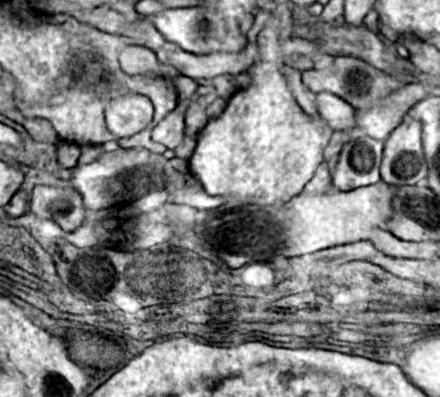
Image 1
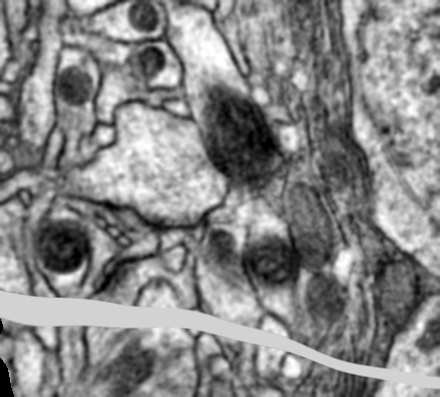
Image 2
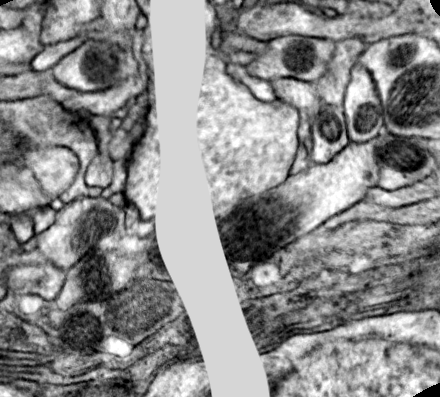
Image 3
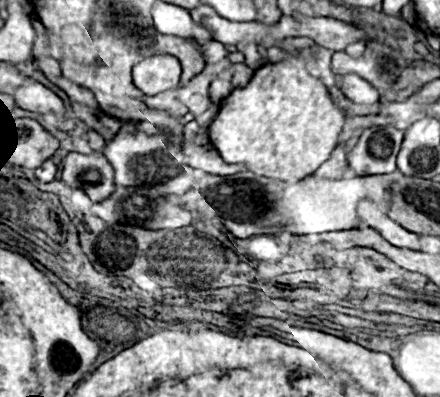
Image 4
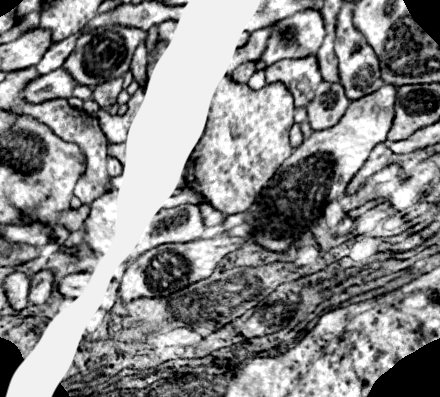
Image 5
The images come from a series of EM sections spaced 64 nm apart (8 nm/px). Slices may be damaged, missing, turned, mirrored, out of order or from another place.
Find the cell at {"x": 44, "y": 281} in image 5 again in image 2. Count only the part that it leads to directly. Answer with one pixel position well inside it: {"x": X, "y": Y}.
{"x": 268, "y": 394}

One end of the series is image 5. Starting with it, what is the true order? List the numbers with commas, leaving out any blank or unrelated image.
5, 2, 3, 1, 4

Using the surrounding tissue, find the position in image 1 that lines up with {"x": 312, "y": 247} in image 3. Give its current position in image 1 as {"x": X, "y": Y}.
{"x": 311, "y": 267}

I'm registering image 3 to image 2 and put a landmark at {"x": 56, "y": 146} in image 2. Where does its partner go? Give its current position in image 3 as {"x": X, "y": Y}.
{"x": 240, "y": 43}

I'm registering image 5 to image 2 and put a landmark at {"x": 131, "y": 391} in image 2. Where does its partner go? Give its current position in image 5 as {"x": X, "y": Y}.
{"x": 0, "y": 160}

